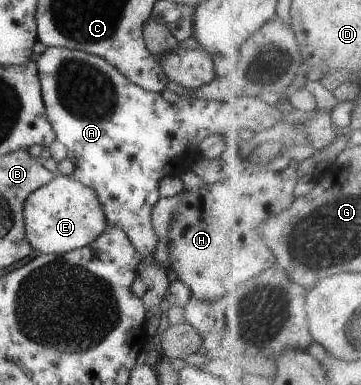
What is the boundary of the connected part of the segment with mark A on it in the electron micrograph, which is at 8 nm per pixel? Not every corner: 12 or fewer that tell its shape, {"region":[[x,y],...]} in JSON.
{"region":[[104,58],[34,61],[49,124],[142,258],[165,176],[286,113],[175,104]]}

